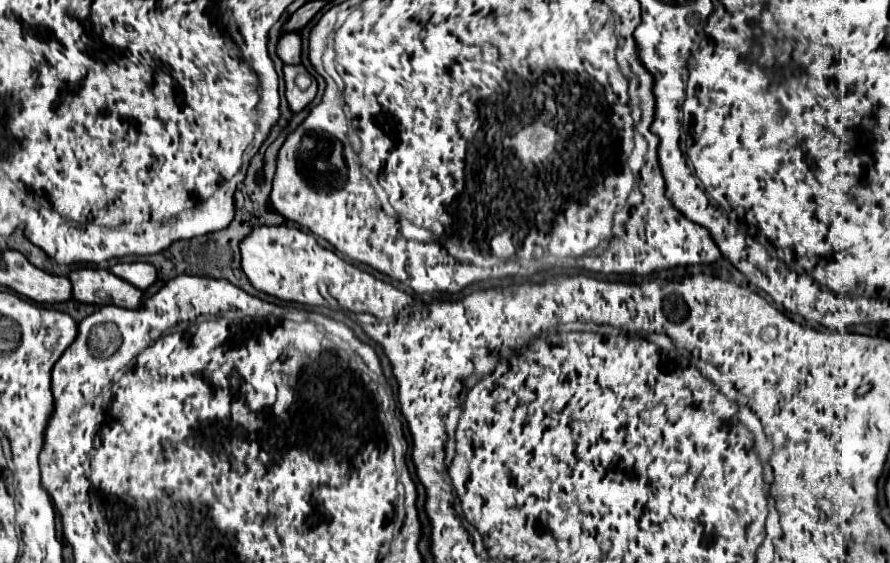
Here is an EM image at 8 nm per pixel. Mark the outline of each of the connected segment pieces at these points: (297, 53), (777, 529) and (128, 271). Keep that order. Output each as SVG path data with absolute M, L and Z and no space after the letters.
M285 33L277 43L277 55L285 65L297 65L301 61L301 37L299 33Z
M775 510L775 519L773 519L773 517L771 517L771 521L769 521L769 519L766 519L765 529L767 534L766 539L767 537L769 537L769 539L771 539L771 543L773 543L773 539L777 538L782 534L780 517L776 510Z
M115 263L109 271L133 283L137 289L147 289L157 279L157 271L151 263Z

